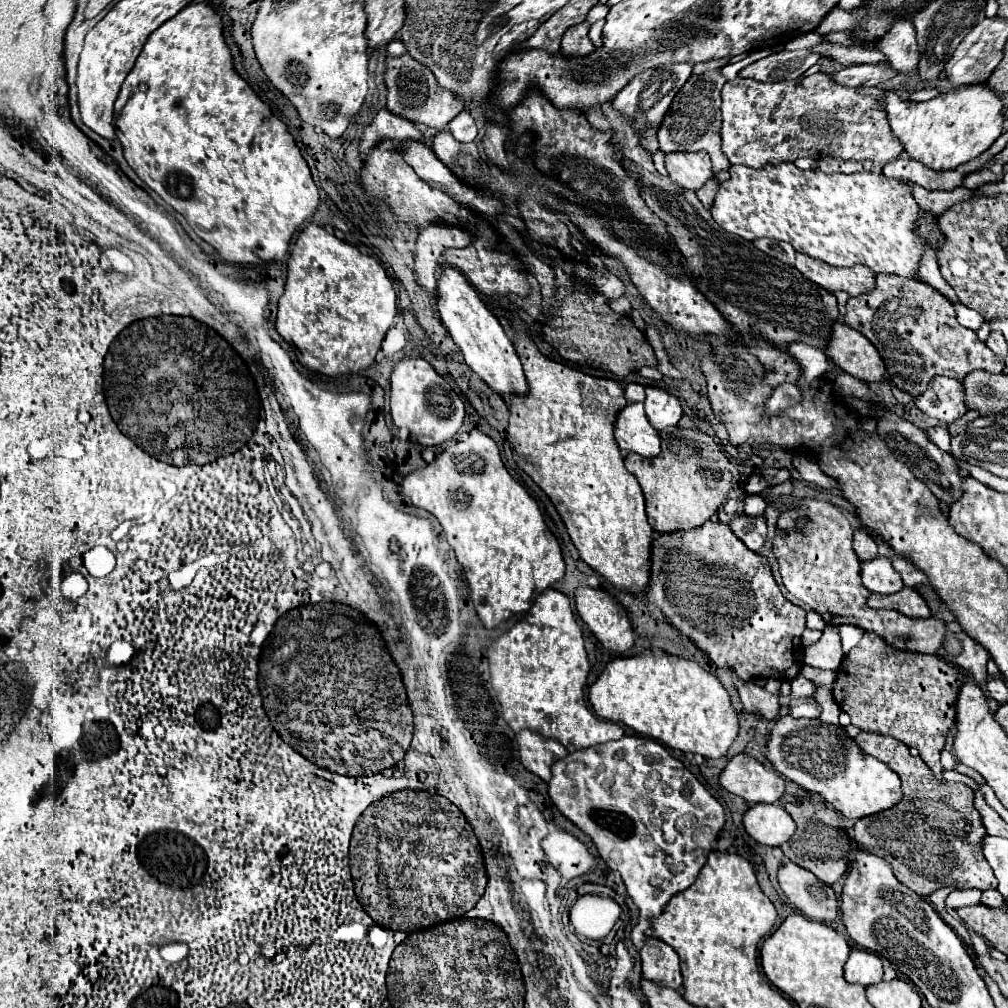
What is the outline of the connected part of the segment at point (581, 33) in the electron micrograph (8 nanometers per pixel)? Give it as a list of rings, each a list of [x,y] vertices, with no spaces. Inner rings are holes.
[[[584,21],[576,27],[570,27],[562,39],[562,55],[564,57],[586,57],[586,55],[590,55],[594,45],[588,39],[588,31],[590,31],[588,21]]]

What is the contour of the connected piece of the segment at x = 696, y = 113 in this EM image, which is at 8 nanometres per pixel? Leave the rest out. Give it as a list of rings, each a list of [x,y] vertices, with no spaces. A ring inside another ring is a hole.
[[[708,71],[704,75],[692,75],[682,91],[674,97],[674,103],[670,105],[670,111],[666,113],[666,119],[662,119],[662,127],[658,129],[658,143],[664,153],[674,151],[706,151],[712,159],[712,171],[720,173],[730,167],[726,155],[720,149],[720,127],[722,127],[722,115],[720,113],[720,91],[728,79],[718,71]]]

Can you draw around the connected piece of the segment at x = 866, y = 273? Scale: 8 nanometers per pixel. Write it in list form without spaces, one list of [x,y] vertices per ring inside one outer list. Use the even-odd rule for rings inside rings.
[[[798,253],[794,267],[802,275],[806,275],[806,279],[818,283],[822,289],[830,293],[844,291],[848,293],[848,297],[858,297],[876,287],[876,275],[866,265],[854,265],[850,269],[840,269],[840,267],[830,267],[822,261],[816,261],[808,255]]]

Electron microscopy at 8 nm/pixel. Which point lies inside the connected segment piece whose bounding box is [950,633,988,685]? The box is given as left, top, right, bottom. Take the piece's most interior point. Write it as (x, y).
(973, 660)

